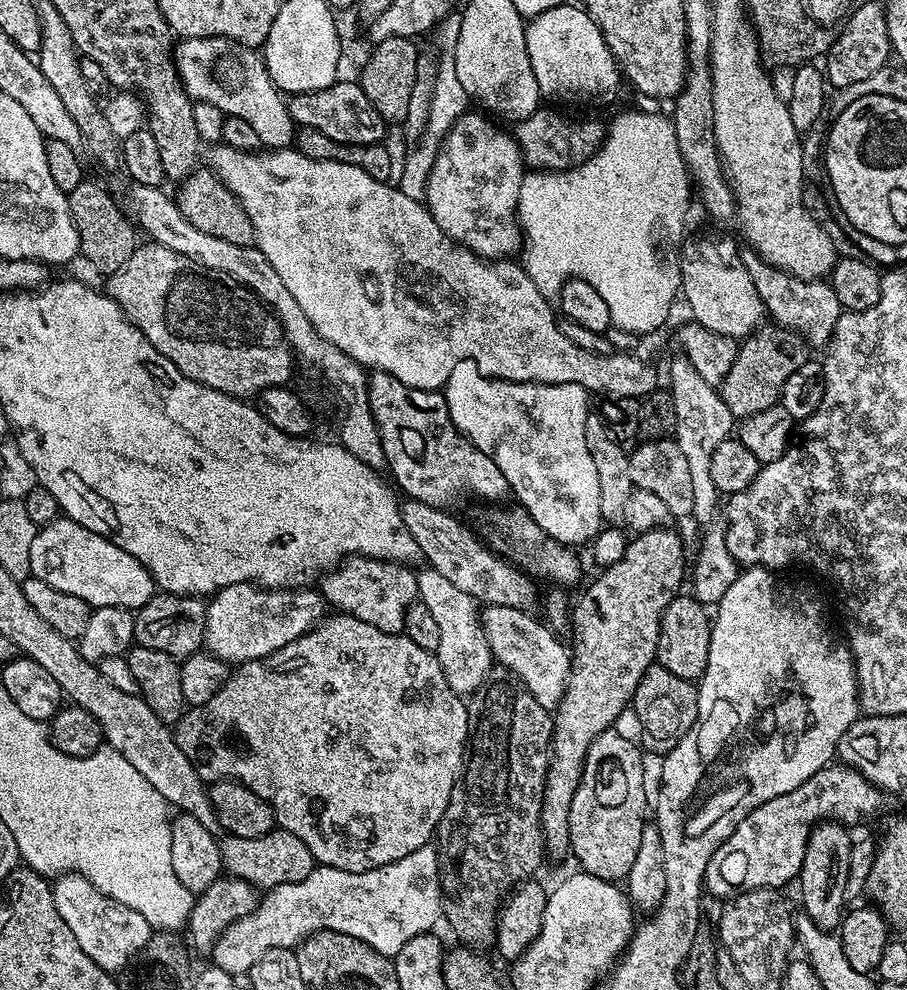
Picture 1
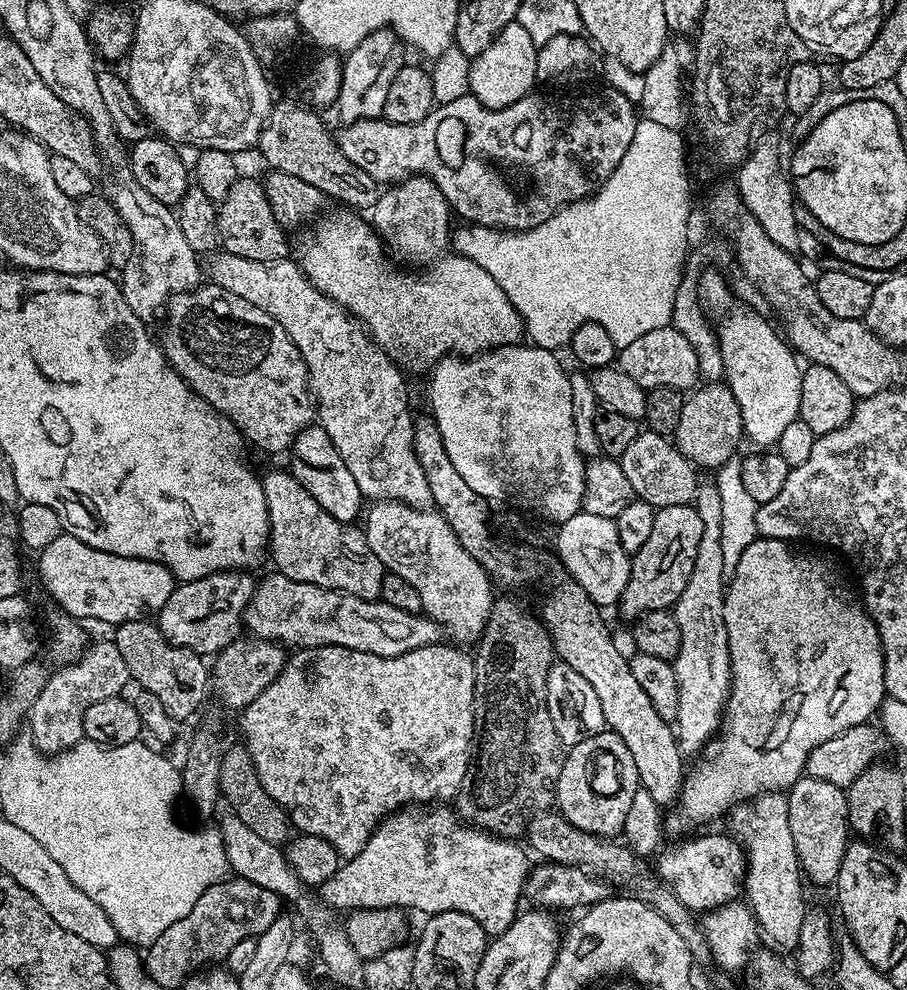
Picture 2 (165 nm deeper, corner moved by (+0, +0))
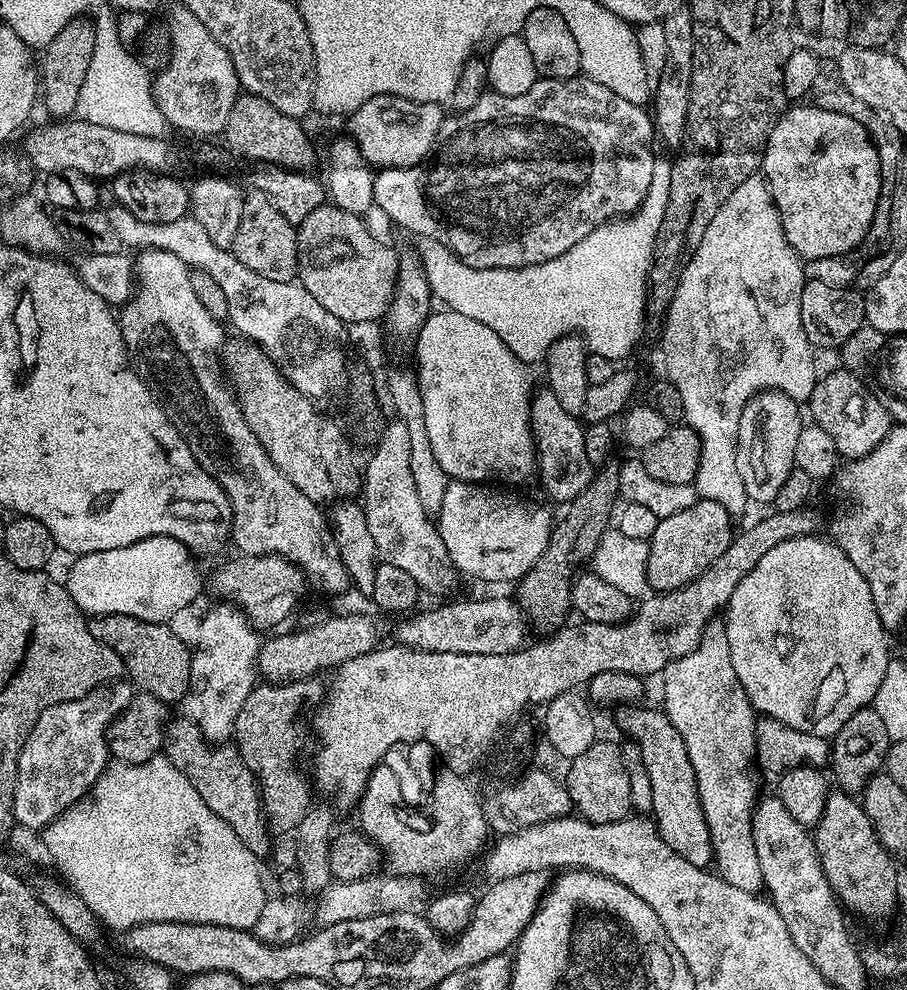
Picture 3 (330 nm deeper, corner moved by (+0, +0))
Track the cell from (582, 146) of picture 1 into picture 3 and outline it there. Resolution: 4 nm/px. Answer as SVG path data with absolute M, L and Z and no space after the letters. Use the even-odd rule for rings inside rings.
M581 74L569 80L537 79L530 90L517 97L506 97L489 90L482 98L478 98L475 106L470 106L468 112L457 112L445 119L440 128L438 141L438 156L440 165L437 168L417 166L414 168L381 168L375 173L373 182L373 198L375 207L381 208L394 223L408 232L420 236L424 240L433 240L446 246L462 262L475 268L525 268L542 262L550 262L570 246L574 246L593 228L608 223L613 217L620 218L631 214L639 208L650 189L651 179L654 178L655 164L658 153L652 149L654 140L654 120L651 115L644 113L645 109L634 102L626 102L622 94L614 94L602 82L594 82L586 74Z

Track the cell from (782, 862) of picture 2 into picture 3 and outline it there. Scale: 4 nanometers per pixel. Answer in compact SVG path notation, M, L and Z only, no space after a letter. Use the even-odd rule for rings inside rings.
M718 618L712 620L704 628L698 646L688 655L683 655L682 658L666 665L662 679L664 679L662 711L670 718L678 734L682 734L682 742L686 742L688 761L690 766L694 766L694 774L698 782L698 802L702 802L702 814L710 830L715 871L726 882L730 882L730 886L738 886L738 890L759 893L764 888L764 875L762 866L758 864L758 854L752 837L752 810L758 803L756 780L752 777L752 766L754 768L756 759L758 713L748 701L742 682L738 682L738 674L734 674L734 662L730 657L725 623Z

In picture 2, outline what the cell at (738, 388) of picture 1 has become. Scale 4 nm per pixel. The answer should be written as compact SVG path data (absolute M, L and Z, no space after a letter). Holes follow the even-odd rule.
M708 382L685 395L682 418L674 433L676 449L697 469L717 470L737 455L736 447L745 439L744 423L738 402L724 382Z

